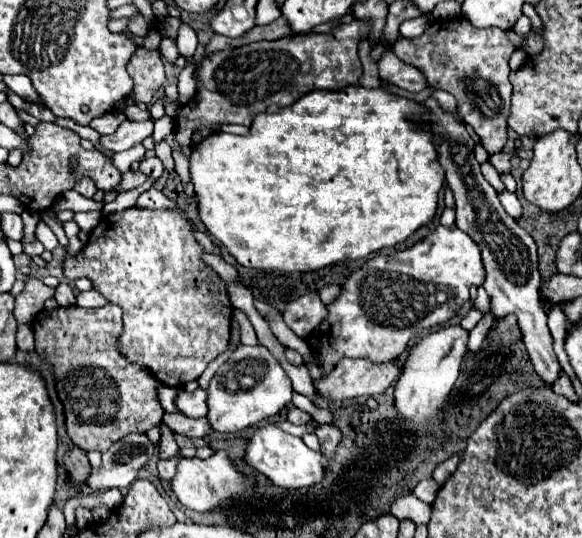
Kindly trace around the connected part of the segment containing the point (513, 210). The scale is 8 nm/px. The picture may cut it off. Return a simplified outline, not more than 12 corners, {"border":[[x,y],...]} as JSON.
{"border":[[500,194],[504,210],[514,220],[520,218],[520,206],[516,194]]}

